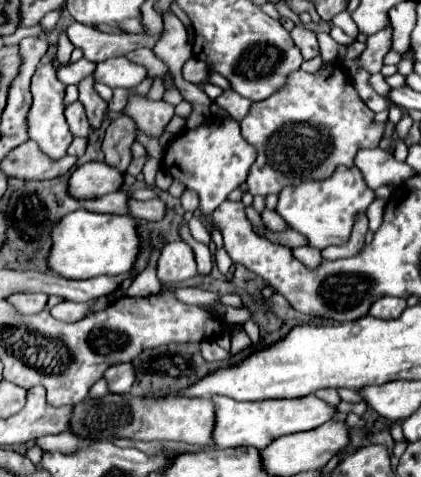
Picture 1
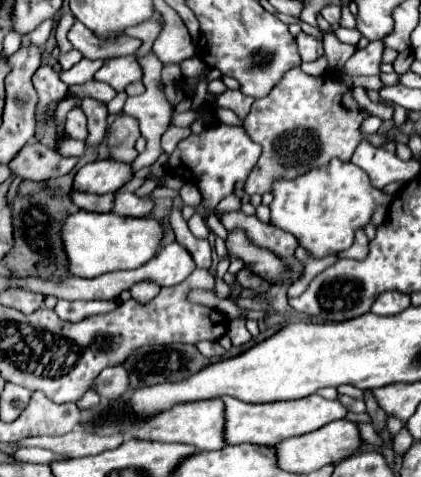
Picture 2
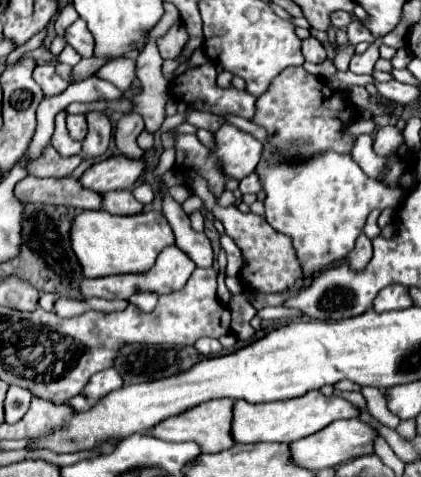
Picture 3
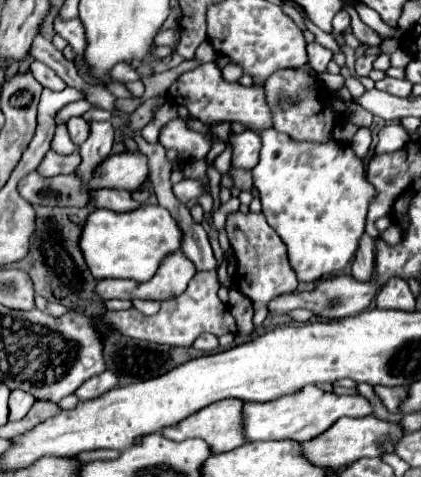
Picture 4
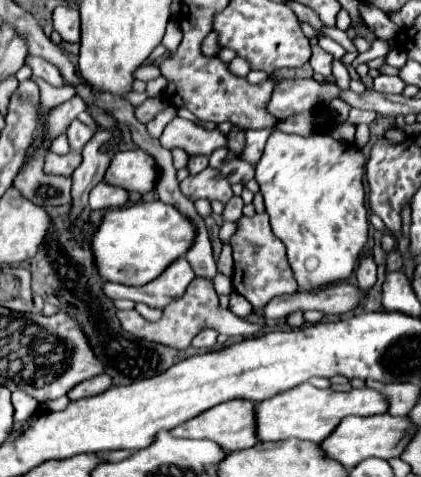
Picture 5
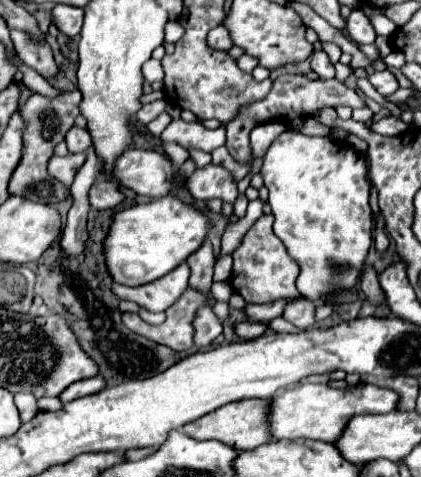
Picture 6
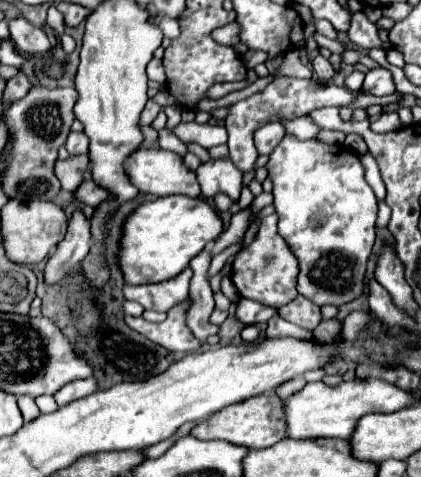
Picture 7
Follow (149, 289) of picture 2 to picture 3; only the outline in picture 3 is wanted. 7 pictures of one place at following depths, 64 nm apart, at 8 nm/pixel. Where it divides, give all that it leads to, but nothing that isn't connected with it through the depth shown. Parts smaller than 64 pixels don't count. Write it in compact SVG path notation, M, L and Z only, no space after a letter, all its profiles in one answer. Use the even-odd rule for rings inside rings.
M138 292L132 298L128 298L132 304L136 304L142 312L152 312L158 304L158 296L150 294L150 292Z

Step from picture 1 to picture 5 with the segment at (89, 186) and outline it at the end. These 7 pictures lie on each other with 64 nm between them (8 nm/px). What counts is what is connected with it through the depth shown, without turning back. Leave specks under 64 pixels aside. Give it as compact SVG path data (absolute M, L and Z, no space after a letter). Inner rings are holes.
M128 150L128 152L116 152L112 156L104 182L120 186L128 192L148 194L156 190L158 176L160 174L156 162L150 154L146 154L144 150Z

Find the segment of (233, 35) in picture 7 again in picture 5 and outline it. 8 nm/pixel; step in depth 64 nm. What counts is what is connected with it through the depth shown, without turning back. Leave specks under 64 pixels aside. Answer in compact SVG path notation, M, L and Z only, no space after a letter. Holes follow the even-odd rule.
M210 32L210 34L206 36L202 48L204 48L204 54L208 54L208 56L214 54L214 56L216 56L216 54L222 50L222 46L220 46L220 42L218 42L218 32Z

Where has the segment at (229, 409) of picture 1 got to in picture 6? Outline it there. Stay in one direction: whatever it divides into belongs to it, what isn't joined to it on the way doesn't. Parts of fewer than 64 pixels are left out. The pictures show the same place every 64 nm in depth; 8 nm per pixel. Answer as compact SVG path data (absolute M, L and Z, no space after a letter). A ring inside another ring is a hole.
M360 382L356 386L346 386L342 390L330 388L326 384L300 384L284 390L276 398L272 398L272 412L270 412L270 432L278 440L324 440L336 442L348 420L356 414L388 414L398 408L398 394L390 388L380 388L374 384Z

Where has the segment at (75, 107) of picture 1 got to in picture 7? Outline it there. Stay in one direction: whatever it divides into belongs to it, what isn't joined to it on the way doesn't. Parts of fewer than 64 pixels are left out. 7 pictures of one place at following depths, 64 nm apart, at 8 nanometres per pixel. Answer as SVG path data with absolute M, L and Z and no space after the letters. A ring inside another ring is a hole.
M70 132L66 140L66 150L70 152L70 156L88 154L88 138L84 136L84 132Z

